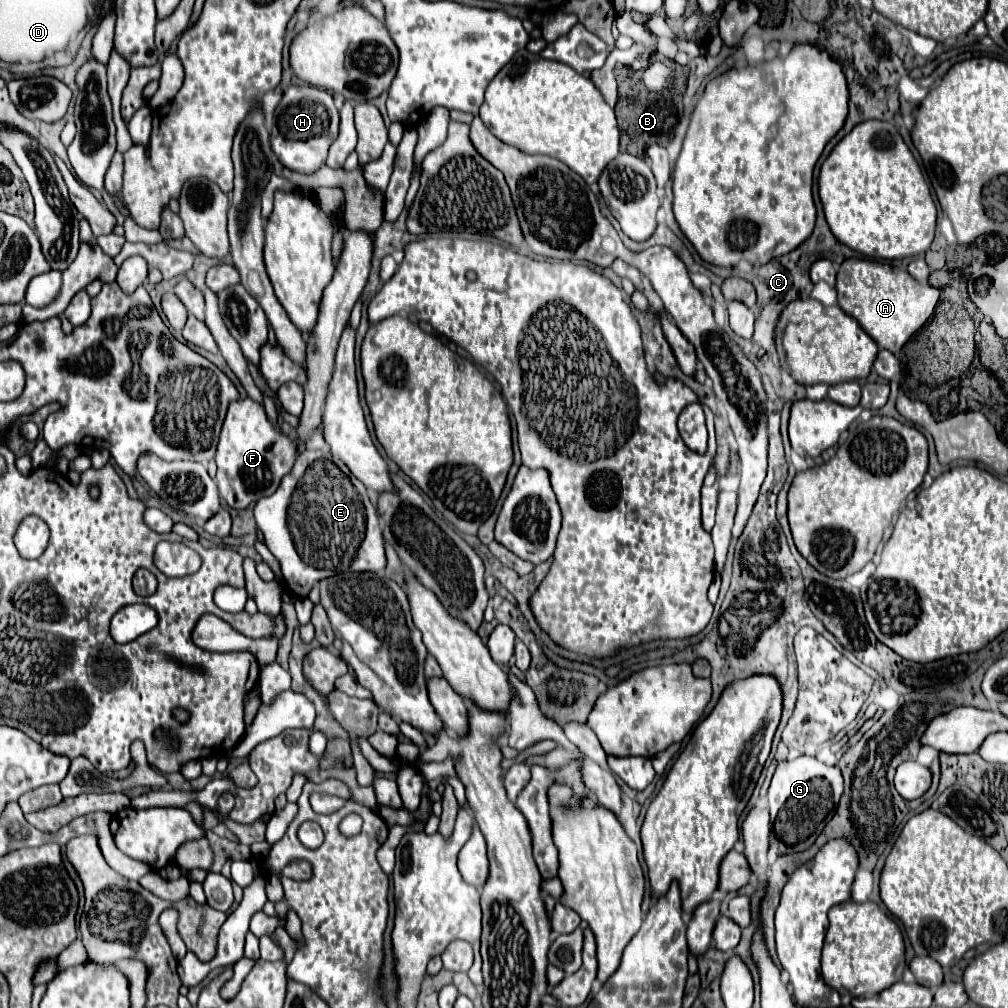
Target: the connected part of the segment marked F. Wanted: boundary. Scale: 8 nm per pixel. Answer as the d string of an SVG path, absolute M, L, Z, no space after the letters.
M251 398L229 404L215 454L215 482L219 486L219 496L227 502L229 508L243 510L255 504L259 498L271 496L277 490L281 478L291 472L295 458L297 444L291 442L277 426L271 426L263 404L257 404Z

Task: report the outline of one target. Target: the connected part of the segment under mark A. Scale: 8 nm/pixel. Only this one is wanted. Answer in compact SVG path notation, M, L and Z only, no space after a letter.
M849 258L837 272L839 306L853 316L879 348L900 352L903 344L931 318L940 298L940 290L917 282L907 270L877 264L871 260Z

